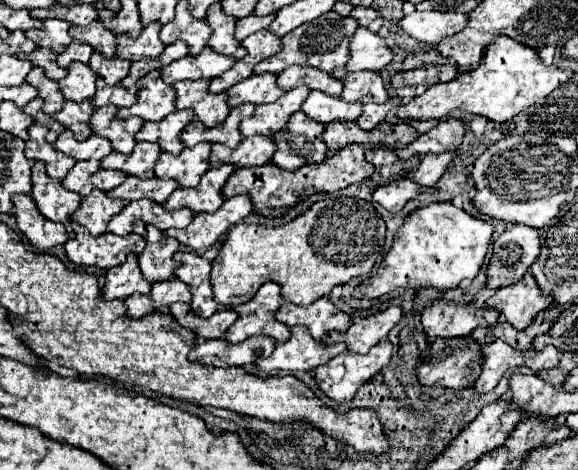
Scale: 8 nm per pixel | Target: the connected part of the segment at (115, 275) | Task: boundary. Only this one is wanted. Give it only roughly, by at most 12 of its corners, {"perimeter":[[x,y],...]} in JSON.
{"perimeter":[[139,256],[107,270],[103,296],[125,300],[151,292]]}

